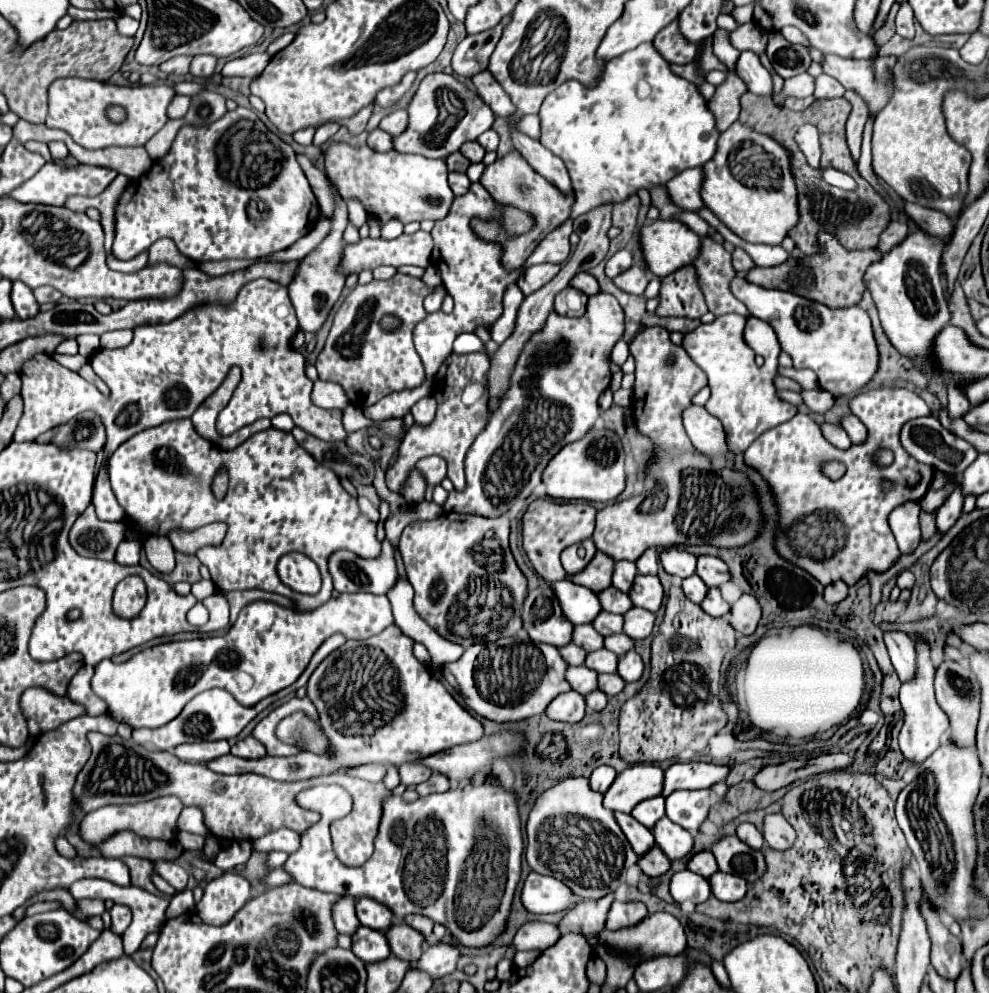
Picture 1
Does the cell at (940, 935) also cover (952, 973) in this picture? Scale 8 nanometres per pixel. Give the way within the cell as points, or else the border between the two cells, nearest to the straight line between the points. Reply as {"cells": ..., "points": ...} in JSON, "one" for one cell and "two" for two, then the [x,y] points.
{"cells":"one","points":[[948,964]]}

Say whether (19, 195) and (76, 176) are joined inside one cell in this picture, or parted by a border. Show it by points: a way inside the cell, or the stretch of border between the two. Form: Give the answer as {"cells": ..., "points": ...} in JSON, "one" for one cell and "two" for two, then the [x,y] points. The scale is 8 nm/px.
{"cells":"one","points":[[48,175]]}

